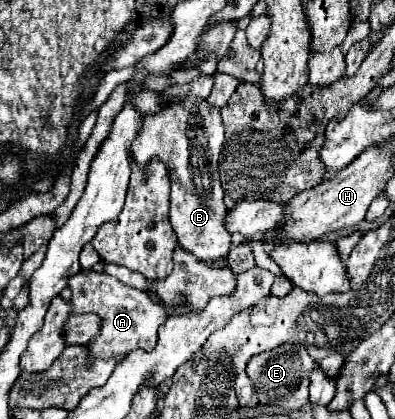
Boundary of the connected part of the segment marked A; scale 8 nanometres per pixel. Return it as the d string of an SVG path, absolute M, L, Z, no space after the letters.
M76 273L68 281L72 289L72 315L78 313L96 313L102 317L102 331L100 335L88 343L90 357L118 357L122 361L126 353L132 349L154 349L158 339L158 325L166 321L166 311L154 303L146 291L138 291L134 287L128 287L120 283L118 279L110 277L108 273Z

